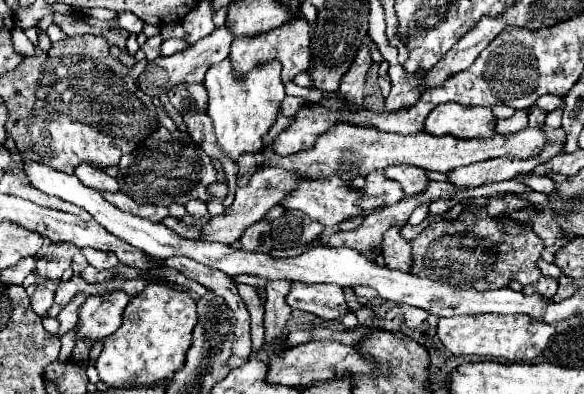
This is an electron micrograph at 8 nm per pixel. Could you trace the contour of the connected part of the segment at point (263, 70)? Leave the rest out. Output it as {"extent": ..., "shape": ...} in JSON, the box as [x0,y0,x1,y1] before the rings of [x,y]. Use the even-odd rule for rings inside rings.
{"extent":[203,58,285,160],"shape":[[[225,58],[223,62],[207,70],[203,84],[209,94],[207,114],[213,120],[215,134],[223,152],[235,160],[245,152],[259,154],[263,148],[261,138],[263,134],[269,132],[269,126],[277,118],[281,100],[285,98],[285,88],[281,82],[281,64],[275,60],[263,62],[253,70],[249,70],[247,76],[243,76],[243,74],[237,74],[229,58]]]}

